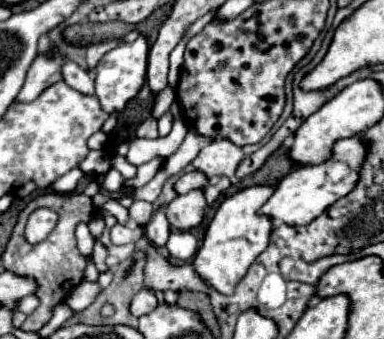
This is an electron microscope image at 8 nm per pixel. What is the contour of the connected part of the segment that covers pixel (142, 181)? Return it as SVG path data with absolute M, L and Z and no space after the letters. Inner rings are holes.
M155 157L155 161L149 161L149 163L143 163L139 169L137 169L137 177L131 179L131 181L125 181L127 185L135 185L135 187L143 187L147 185L155 173L159 171L159 167L165 163L165 157Z

